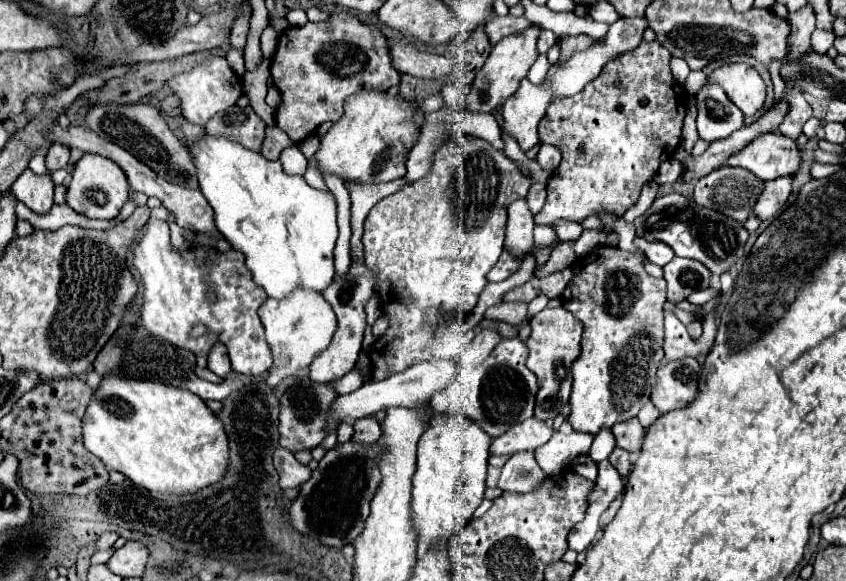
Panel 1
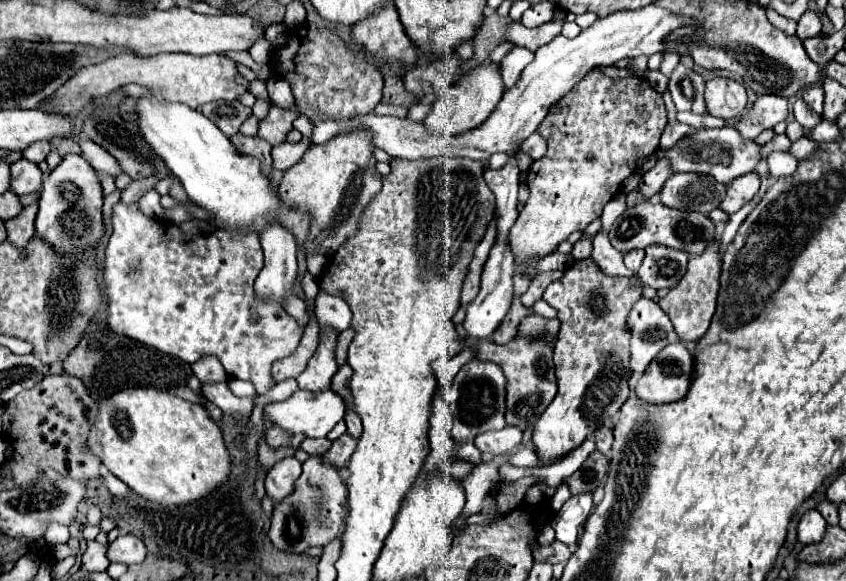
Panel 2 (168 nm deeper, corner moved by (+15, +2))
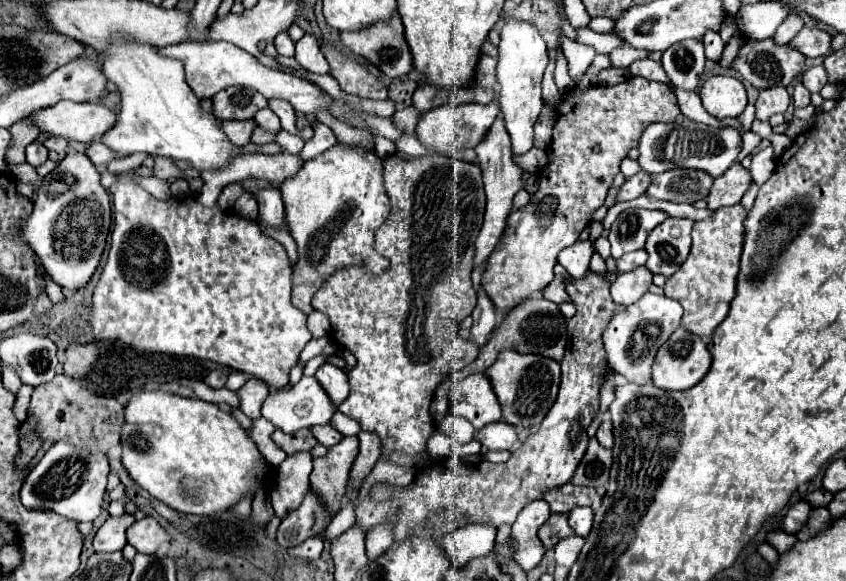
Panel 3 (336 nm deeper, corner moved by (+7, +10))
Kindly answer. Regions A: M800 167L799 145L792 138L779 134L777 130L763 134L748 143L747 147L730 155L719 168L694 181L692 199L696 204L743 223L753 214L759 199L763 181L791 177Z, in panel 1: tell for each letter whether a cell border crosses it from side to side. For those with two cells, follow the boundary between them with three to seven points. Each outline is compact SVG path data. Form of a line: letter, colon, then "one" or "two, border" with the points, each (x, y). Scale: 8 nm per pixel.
A: two, border (722, 165), (747, 169), (762, 181)

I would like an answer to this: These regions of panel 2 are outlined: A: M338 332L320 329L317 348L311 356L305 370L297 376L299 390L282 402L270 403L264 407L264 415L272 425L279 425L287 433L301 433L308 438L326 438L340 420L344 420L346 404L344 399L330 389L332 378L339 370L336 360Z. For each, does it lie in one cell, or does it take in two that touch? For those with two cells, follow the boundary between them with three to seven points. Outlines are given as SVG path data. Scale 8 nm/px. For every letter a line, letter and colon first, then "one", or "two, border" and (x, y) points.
A: two, border (300, 389), (315, 390), (329, 389)

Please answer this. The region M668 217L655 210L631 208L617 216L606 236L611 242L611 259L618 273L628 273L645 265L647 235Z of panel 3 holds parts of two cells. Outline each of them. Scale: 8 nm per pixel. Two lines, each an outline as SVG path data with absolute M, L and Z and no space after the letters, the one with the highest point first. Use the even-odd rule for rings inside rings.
M631 208L617 216L606 236L611 242L611 259L623 254L644 249L647 235L668 217L667 213L655 210Z
M640 249L625 253L623 256L616 258L613 261L618 273L628 273L636 268L644 266L646 258L648 258L646 250Z

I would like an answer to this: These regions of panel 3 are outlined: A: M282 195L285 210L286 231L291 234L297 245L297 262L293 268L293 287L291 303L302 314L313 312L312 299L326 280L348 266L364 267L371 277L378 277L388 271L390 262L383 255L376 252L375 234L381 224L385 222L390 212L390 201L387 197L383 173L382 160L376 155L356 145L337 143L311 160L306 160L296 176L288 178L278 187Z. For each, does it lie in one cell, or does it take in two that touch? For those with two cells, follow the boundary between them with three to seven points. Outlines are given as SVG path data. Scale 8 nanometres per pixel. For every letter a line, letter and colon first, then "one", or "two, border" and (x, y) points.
A: one

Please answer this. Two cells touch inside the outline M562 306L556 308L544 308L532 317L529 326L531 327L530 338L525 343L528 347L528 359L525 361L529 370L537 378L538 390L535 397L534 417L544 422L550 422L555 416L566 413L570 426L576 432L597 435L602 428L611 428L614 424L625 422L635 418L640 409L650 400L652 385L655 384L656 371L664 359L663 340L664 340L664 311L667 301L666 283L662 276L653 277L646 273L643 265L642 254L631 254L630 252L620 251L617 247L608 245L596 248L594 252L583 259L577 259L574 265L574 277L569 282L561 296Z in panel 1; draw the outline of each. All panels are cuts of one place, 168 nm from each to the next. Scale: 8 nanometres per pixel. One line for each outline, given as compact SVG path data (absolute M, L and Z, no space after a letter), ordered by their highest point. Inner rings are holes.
M608 245L600 246L596 248L594 252L586 256L583 259L577 259L577 263L574 265L574 277L572 281L569 282L564 293L561 296L562 308L572 312L576 319L580 320L581 324L584 326L584 333L582 335L581 341L581 354L580 357L572 363L572 388L569 401L569 407L566 412L568 422L570 426L576 432L583 432L587 434L597 435L602 428L611 428L614 424L619 422L625 422L625 420L630 420L635 418L640 412L640 409L648 403L650 400L650 393L652 390L652 385L655 384L656 371L660 367L664 359L663 351L663 340L664 340L664 311L665 302L667 301L667 290L666 283L662 276L653 277L646 273L643 265L642 254L631 254L630 252L620 251L617 247L612 247Z
M558 306L538 311L531 322L530 338L525 343L528 347L528 359L525 361L529 370L537 378L538 390L535 397L534 417L550 422L555 416L566 413L569 407L572 388L572 363L580 357L584 326L572 312Z

